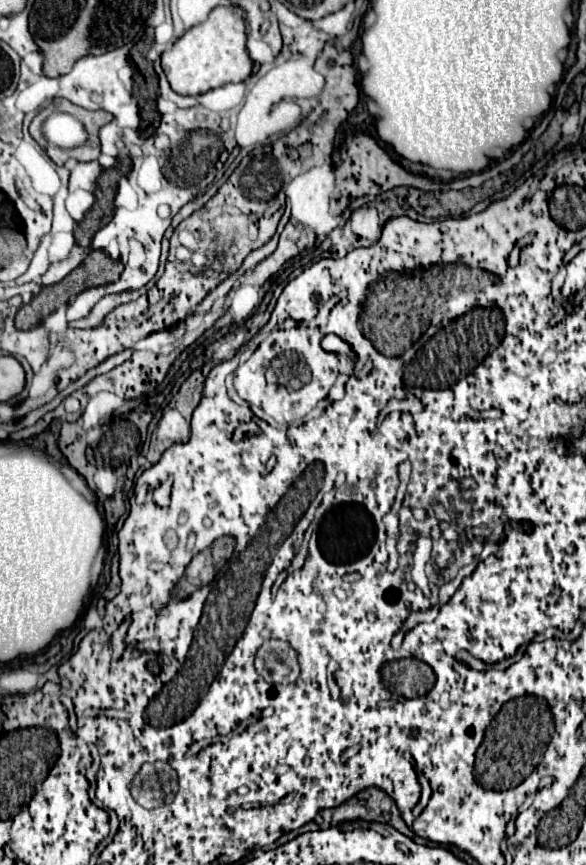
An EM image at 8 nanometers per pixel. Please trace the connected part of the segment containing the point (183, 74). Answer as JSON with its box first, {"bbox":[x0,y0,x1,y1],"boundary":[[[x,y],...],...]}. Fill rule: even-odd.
{"bbox":[162,6,252,96],"boundary":[[[216,6],[202,24],[186,30],[186,34],[162,54],[162,68],[172,90],[186,96],[246,80],[252,74],[252,60],[246,50],[244,12],[236,6]]]}

